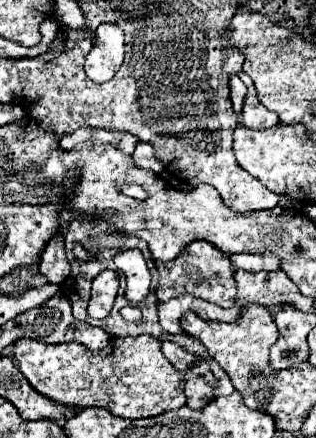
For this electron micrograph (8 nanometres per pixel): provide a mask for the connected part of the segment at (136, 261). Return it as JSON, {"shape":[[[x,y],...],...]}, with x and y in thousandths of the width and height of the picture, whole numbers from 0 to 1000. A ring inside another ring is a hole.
{"shape":[[[434,568],[383,573],[361,587],[361,600],[370,614],[389,619],[396,632],[402,632],[396,678],[421,696],[446,692],[472,674],[472,646],[478,646],[478,623],[459,605],[459,591],[453,591],[446,573],[434,573]]]}

